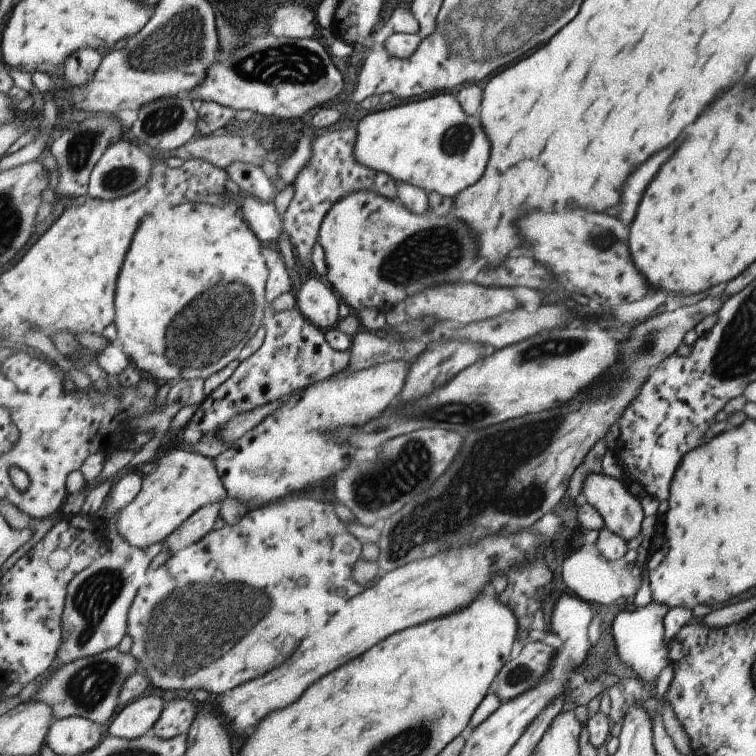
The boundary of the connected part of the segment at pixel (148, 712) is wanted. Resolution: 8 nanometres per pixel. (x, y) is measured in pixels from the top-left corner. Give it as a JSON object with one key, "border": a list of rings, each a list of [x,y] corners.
{"border":[[[145,695],[129,703],[112,720],[109,733],[122,739],[138,739],[152,732],[167,707],[161,696]]]}

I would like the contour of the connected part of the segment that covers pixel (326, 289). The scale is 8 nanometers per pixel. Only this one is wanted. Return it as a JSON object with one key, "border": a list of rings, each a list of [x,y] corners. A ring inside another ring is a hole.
{"border":[[[321,278],[305,281],[296,292],[298,307],[307,320],[321,327],[323,331],[336,328],[341,321],[339,306],[343,302],[331,284],[321,282]]]}

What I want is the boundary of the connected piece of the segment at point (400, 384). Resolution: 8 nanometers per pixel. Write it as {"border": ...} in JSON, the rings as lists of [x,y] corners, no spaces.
{"border":[[[387,361],[363,370],[338,373],[321,383],[312,384],[298,391],[278,408],[276,413],[269,415],[252,431],[242,436],[228,451],[220,454],[215,460],[218,471],[226,483],[228,498],[244,501],[249,510],[275,503],[287,497],[291,492],[301,492],[307,486],[317,484],[319,480],[327,480],[331,476],[342,473],[355,456],[355,448],[349,438],[356,429],[363,429],[367,423],[383,415],[401,396],[410,374],[411,363],[406,361]]]}

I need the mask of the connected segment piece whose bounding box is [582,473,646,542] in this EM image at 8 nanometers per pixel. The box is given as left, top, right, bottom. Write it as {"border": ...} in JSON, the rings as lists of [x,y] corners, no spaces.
{"border":[[[595,473],[587,477],[582,501],[602,512],[606,527],[627,542],[642,532],[645,520],[641,501],[619,479]]]}

